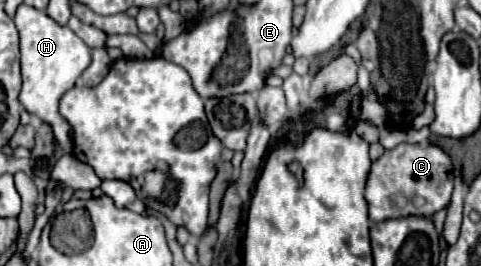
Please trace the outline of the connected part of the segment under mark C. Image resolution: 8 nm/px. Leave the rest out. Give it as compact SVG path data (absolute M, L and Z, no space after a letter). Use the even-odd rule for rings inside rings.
M399 144L393 150L385 150L385 154L377 162L373 162L365 188L365 198L369 202L369 218L373 222L383 222L389 218L405 216L431 218L435 212L443 210L449 204L451 192L453 192L451 160L439 146Z

